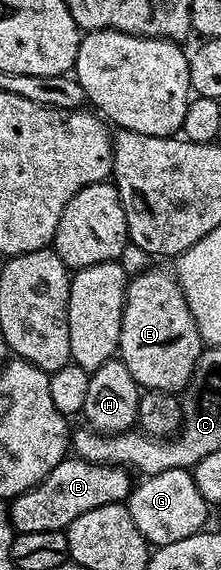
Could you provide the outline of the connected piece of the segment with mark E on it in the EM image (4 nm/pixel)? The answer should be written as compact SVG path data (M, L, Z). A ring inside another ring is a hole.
M150 266L128 281L117 350L120 360L125 363L127 370L131 370L131 378L135 378L142 389L177 394L189 385L197 359L203 351L203 341L187 306L187 298L183 298L176 275L170 269L168 272L165 268Z

